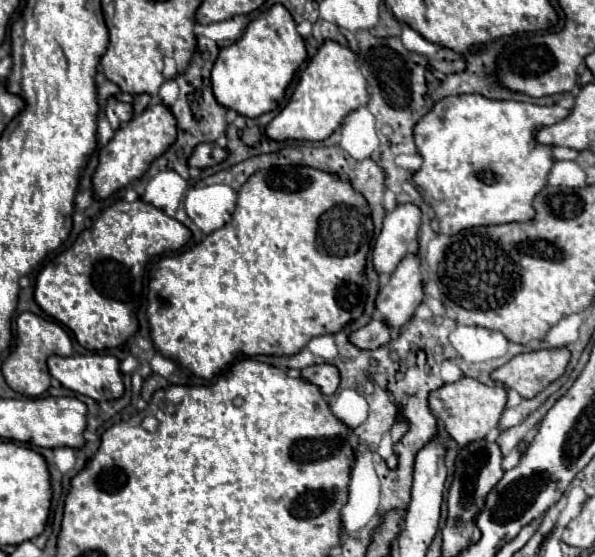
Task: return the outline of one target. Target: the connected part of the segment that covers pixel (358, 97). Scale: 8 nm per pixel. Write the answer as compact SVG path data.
M326 40L316 52L316 56L310 60L310 64L304 68L286 108L266 126L266 136L276 142L284 140L320 142L326 140L350 112L366 104L368 104L366 80L360 68L356 66L356 54L350 48L340 46L338 42Z

